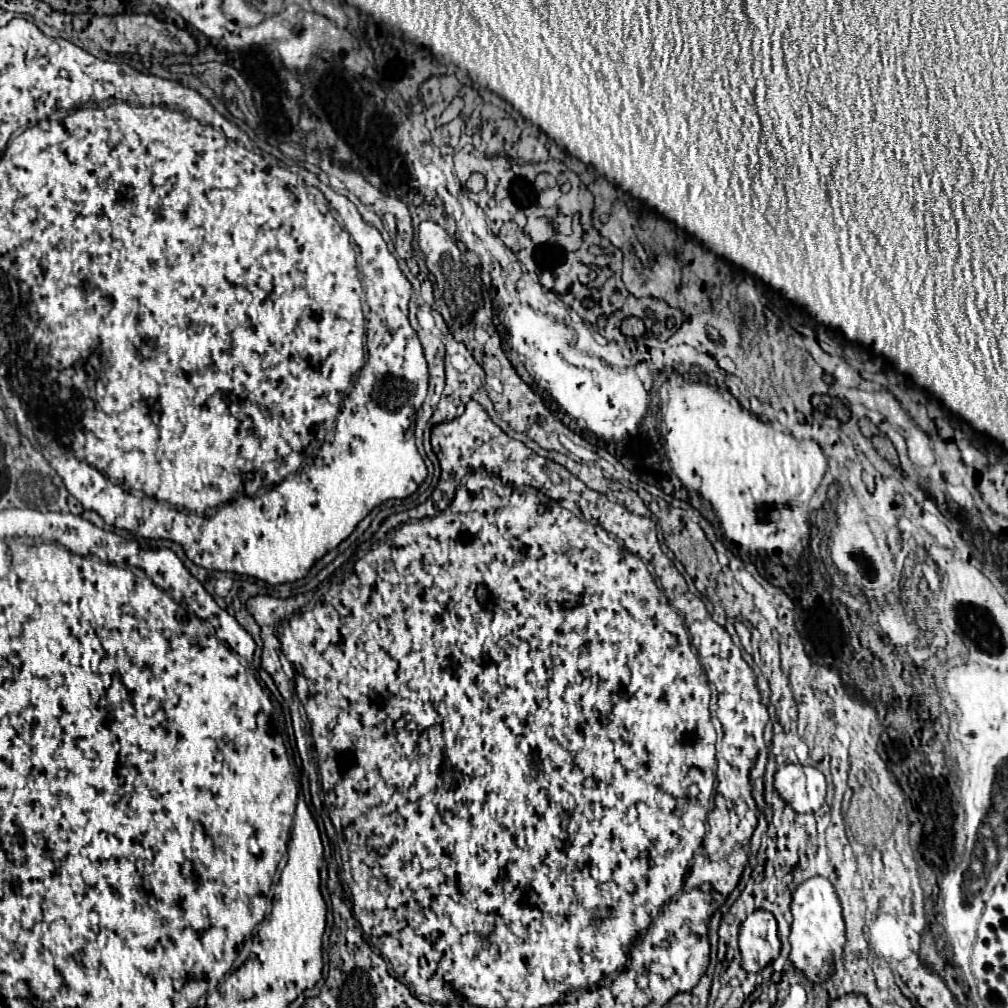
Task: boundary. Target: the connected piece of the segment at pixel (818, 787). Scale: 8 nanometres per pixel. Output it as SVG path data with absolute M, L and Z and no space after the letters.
M784 765L774 775L772 791L796 813L816 813L826 797L826 779L816 767Z

